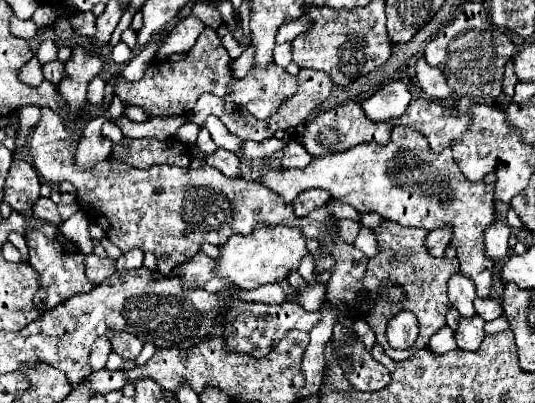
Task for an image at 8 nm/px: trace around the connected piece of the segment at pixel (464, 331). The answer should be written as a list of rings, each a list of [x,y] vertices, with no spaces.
[[[474,315],[470,319],[460,319],[454,335],[456,335],[456,343],[460,349],[468,349],[468,351],[476,351],[484,339],[484,319],[480,315]]]

